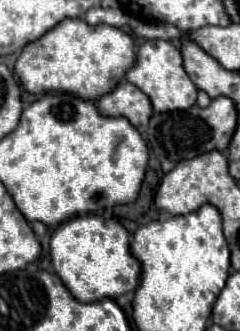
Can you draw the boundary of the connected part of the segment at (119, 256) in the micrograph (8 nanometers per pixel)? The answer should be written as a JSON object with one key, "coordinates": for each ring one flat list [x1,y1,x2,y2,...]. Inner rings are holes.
{"coordinates":[[93,214,75,216,75,218,63,222,53,232,51,262,53,262,53,270,57,272,57,276,71,290,71,294,75,294,75,300,79,300,79,302,97,302,101,298,115,300,121,294,133,292,139,286,139,278,141,278,141,266,129,250,129,232,117,220,113,220,113,218,105,220,103,216,93,216]]}

